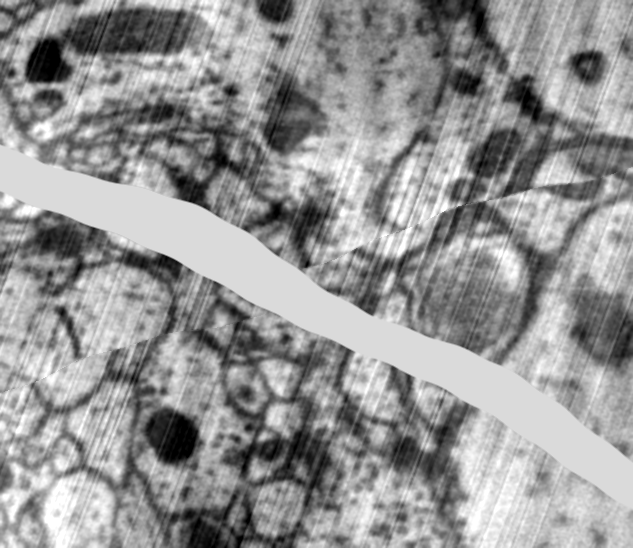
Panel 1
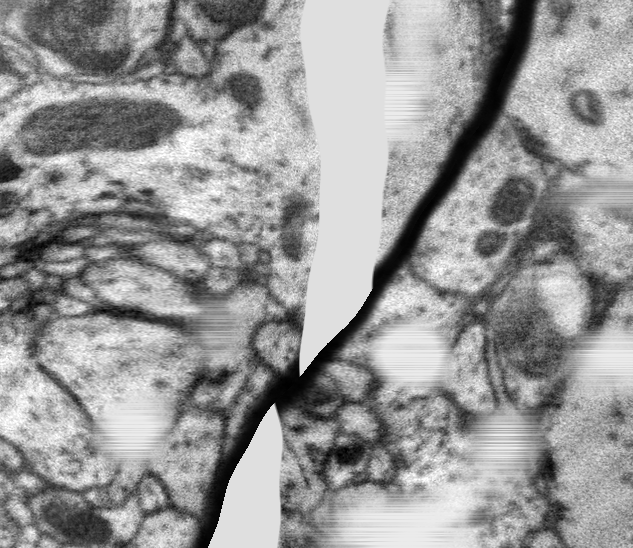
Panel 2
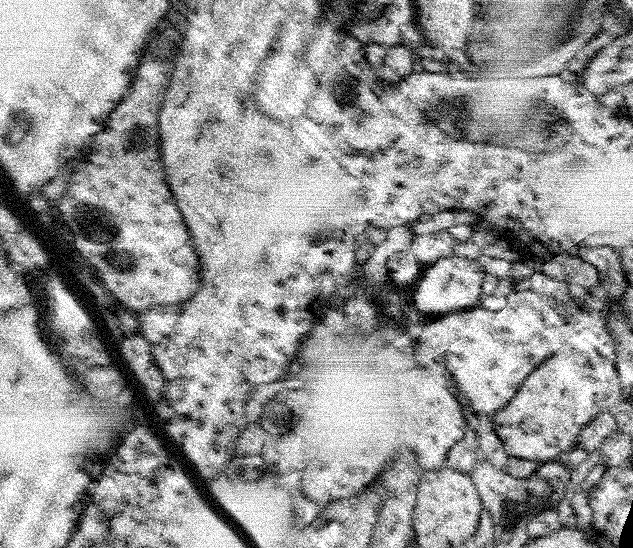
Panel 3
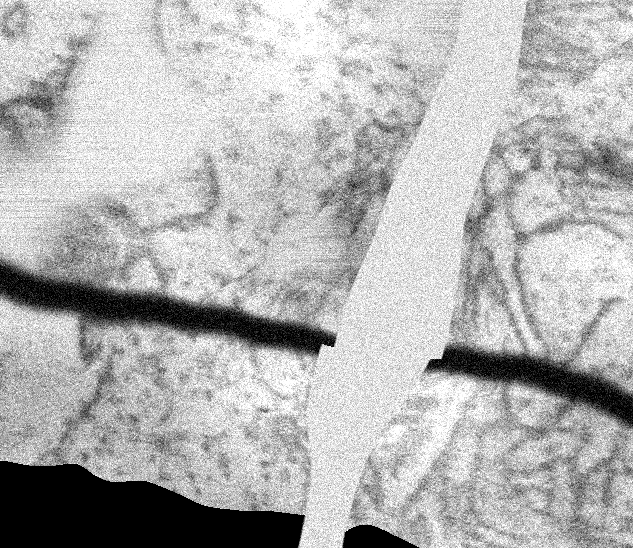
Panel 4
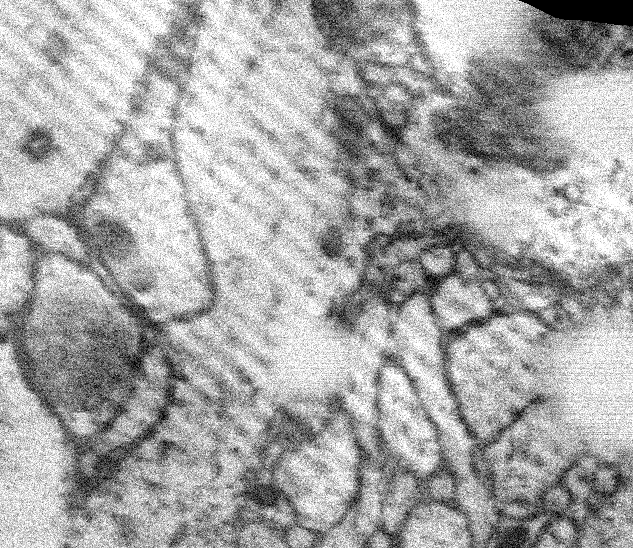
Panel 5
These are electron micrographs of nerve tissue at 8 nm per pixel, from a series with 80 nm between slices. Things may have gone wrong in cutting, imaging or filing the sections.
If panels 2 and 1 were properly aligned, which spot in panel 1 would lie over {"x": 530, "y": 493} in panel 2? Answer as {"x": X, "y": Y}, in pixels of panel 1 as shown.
{"x": 431, "y": 506}

